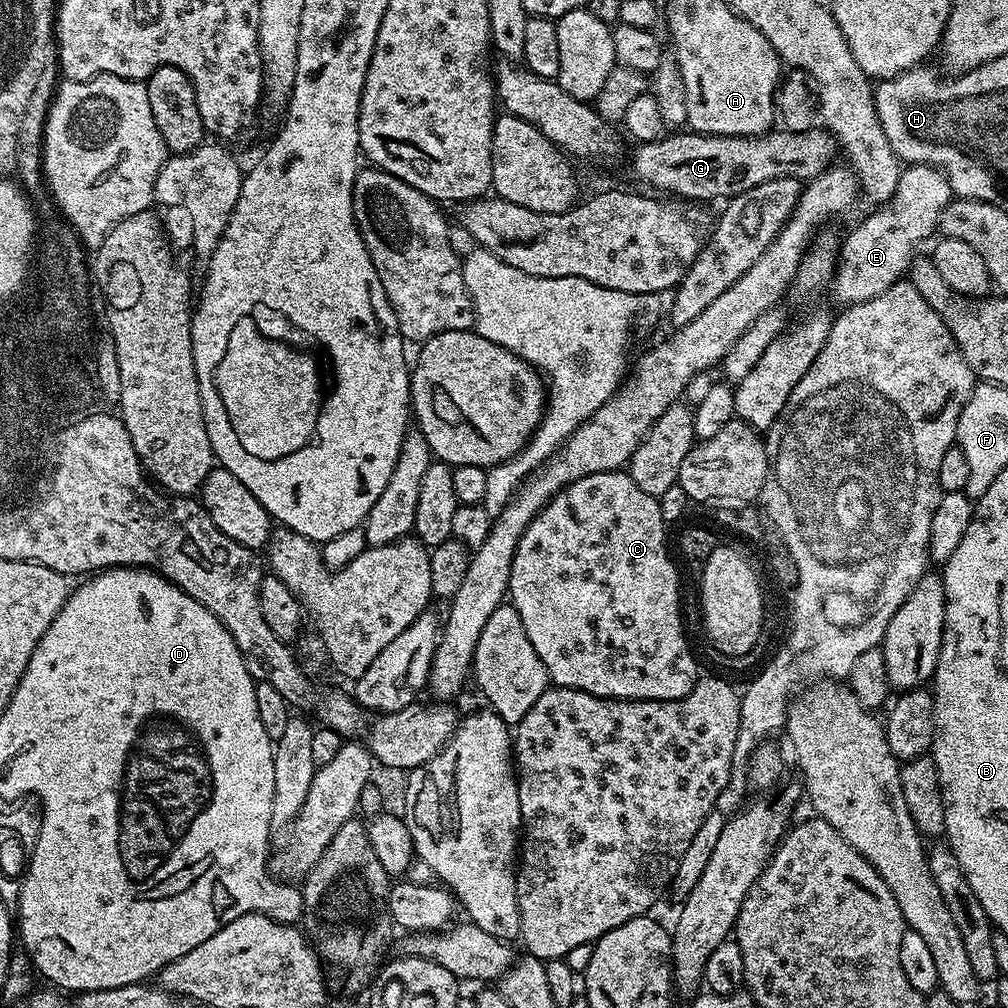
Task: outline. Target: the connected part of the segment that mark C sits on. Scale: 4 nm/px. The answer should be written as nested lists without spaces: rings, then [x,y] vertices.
[[[624,470],[590,474],[578,478],[573,484],[567,484],[532,519],[530,526],[526,526],[516,547],[514,562],[510,566],[508,596],[511,604],[518,610],[518,618],[522,618],[522,626],[526,626],[526,638],[530,638],[538,658],[542,658],[542,666],[546,666],[549,681],[555,687],[582,690],[586,694],[604,696],[607,700],[677,700],[694,690],[698,679],[696,660],[684,637],[684,620],[680,617],[680,576],[668,553],[667,531],[669,529],[662,518],[659,499],[646,494],[646,490],[640,489],[638,482],[634,482],[634,478]]]

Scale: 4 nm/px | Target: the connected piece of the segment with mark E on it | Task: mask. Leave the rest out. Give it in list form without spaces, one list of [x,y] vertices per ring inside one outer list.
[[[910,164],[901,171],[897,189],[888,203],[879,205],[852,233],[843,237],[840,245],[840,258],[836,262],[836,274],[832,278],[830,293],[840,306],[857,304],[878,294],[882,294],[900,280],[909,275],[912,261],[921,251],[920,243],[931,232],[935,233],[940,227],[940,215],[946,210],[948,203],[953,200],[954,193],[950,182],[938,168],[929,164]]]

